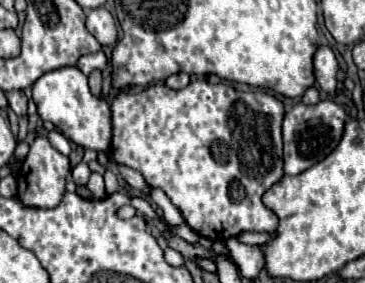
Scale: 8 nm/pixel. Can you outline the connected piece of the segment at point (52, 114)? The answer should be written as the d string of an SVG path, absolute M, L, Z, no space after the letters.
M65 66L43 74L33 84L33 102L37 104L39 116L53 122L57 130L75 144L97 152L107 152L111 148L111 110L105 100L89 92L87 76L79 68Z

